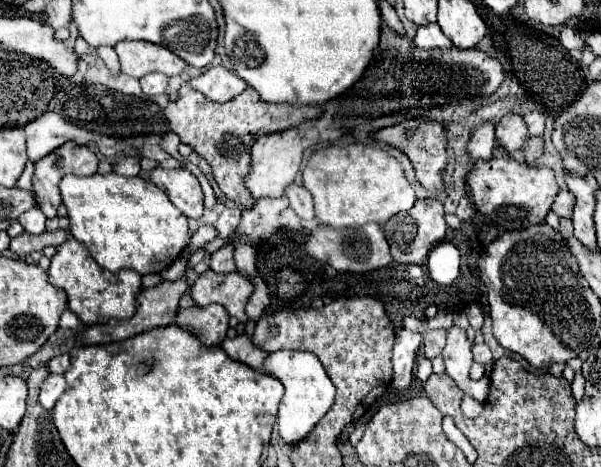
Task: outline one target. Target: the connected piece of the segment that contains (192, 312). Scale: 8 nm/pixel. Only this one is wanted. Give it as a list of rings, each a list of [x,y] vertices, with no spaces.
[[[222,305],[208,307],[188,307],[178,313],[178,325],[188,325],[196,331],[204,345],[220,345],[228,331],[228,313]]]

